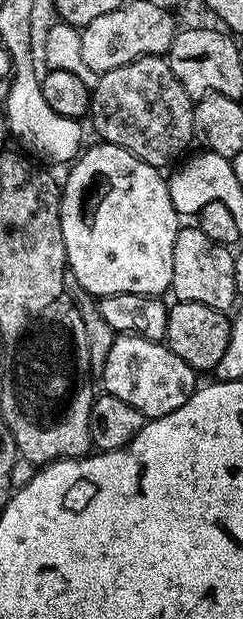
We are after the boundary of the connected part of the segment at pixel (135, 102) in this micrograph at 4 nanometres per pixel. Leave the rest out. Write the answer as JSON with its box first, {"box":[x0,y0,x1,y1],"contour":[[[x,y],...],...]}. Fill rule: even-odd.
{"box":[89,55,195,169],"contour":[[[146,55],[137,61],[129,61],[129,65],[100,74],[91,93],[89,120],[102,142],[133,153],[150,167],[167,169],[195,139],[194,112],[195,103],[191,95],[185,93],[166,58]]]}

